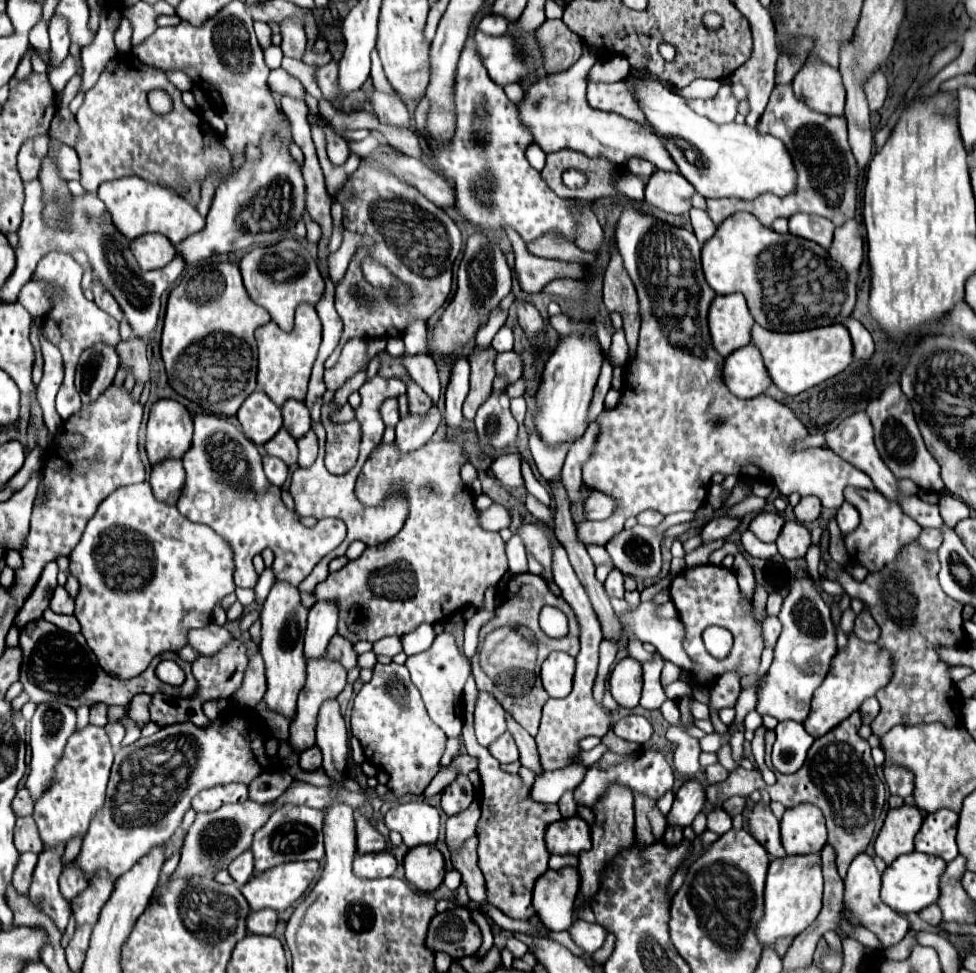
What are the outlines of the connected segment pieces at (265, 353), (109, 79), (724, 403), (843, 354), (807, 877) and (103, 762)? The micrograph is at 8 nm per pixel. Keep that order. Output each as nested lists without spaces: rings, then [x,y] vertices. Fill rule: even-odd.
[[[301,304],[295,312],[295,328],[293,332],[283,332],[277,324],[269,322],[255,332],[258,347],[257,384],[259,388],[277,404],[283,406],[285,400],[305,400],[307,382],[311,374],[311,366],[317,358],[317,350],[321,344],[321,320],[313,306]]]
[[[133,54],[117,56],[107,64],[97,84],[91,90],[87,90],[85,102],[77,112],[77,122],[81,128],[81,136],[77,140],[75,150],[81,158],[81,184],[87,192],[97,192],[101,182],[117,180],[123,176],[141,176],[161,186],[189,188],[193,182],[203,182],[211,170],[229,168],[231,164],[231,156],[229,152],[225,152],[221,144],[221,136],[215,134],[211,126],[203,122],[201,116],[197,116],[181,102],[181,92],[167,80],[165,72],[157,68],[149,68],[147,64],[141,64],[141,60],[137,60]],[[151,90],[165,90],[171,96],[173,110],[169,114],[159,116],[149,108],[147,94]]]
[[[625,206],[617,224],[617,246],[629,272],[641,310],[641,334],[637,346],[637,358],[625,368],[625,390],[621,402],[615,410],[607,410],[597,416],[599,436],[593,450],[593,456],[583,464],[583,480],[589,486],[595,486],[599,492],[605,492],[617,502],[613,516],[601,522],[581,520],[575,524],[577,538],[589,544],[605,544],[619,530],[629,516],[637,516],[643,510],[655,510],[663,516],[673,512],[695,512],[707,496],[707,484],[715,472],[729,476],[747,476],[747,478],[765,478],[773,480],[783,496],[799,492],[801,496],[819,496],[825,508],[838,509],[845,501],[845,486],[873,488],[873,482],[865,472],[853,468],[831,448],[805,448],[793,450],[793,444],[803,440],[809,430],[793,414],[791,408],[779,404],[777,400],[761,394],[751,400],[739,400],[727,392],[727,386],[721,378],[723,356],[719,356],[711,346],[711,336],[707,328],[707,310],[715,292],[705,282],[701,270],[701,244],[695,234],[669,226],[641,210]]]
[[[753,324],[751,342],[759,348],[763,364],[773,384],[789,396],[813,388],[815,384],[821,384],[827,378],[833,378],[835,374],[843,372],[853,360],[853,348],[851,348],[853,342],[843,324],[831,324],[809,332],[785,332],[785,334],[769,332],[759,324]]]
[[[819,854],[775,858],[767,870],[765,884],[765,916],[757,924],[757,938],[763,946],[775,944],[781,936],[801,934],[819,914],[823,896],[823,874]]]
[[[87,724],[83,730],[75,730],[63,750],[61,760],[55,766],[55,776],[49,788],[35,800],[33,820],[39,826],[41,840],[47,848],[59,842],[67,844],[73,836],[85,834],[93,812],[105,802],[105,788],[109,780],[109,770],[113,764],[113,748],[103,728]]]

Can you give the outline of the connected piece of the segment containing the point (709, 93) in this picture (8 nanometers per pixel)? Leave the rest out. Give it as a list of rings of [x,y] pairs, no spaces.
[[[696,79],[683,89],[672,89],[672,92],[686,99],[700,98],[709,99],[717,94],[721,82],[719,80]]]

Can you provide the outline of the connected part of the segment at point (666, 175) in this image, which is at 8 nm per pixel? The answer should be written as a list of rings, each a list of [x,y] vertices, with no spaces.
[[[657,170],[645,186],[645,200],[669,214],[687,214],[693,194],[693,184],[679,172]]]

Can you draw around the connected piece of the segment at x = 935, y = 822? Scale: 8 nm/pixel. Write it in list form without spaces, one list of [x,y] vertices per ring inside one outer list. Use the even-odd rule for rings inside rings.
[[[937,810],[927,814],[921,830],[915,836],[915,850],[935,854],[945,862],[957,858],[957,820],[959,816],[953,810]]]

